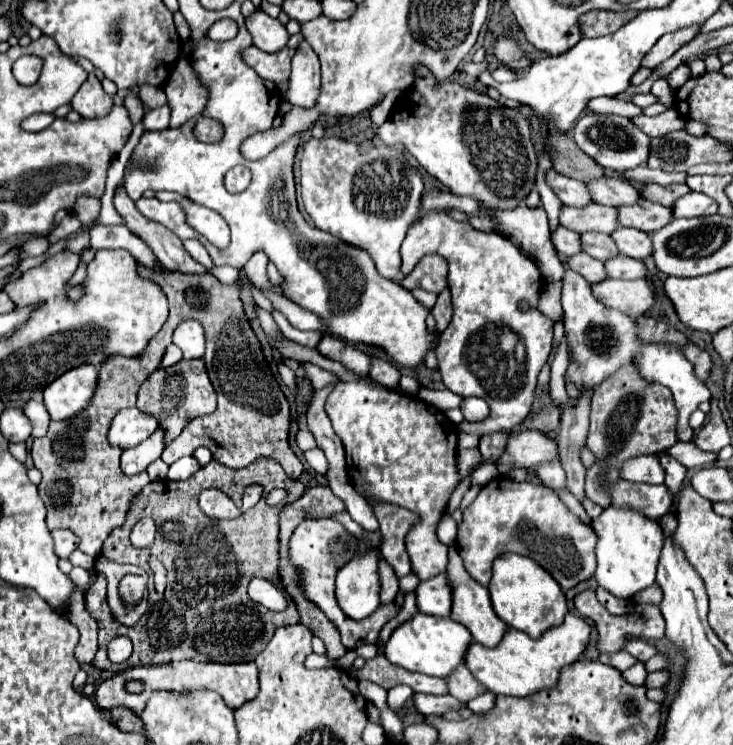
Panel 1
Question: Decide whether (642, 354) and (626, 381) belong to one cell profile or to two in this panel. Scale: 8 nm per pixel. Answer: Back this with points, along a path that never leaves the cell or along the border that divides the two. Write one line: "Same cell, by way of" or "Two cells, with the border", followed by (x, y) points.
Two cells, with the border (632, 369), (637, 371), (637, 375), (640, 375), (640, 378), (644, 379), (645, 383), (661, 384), (669, 388), (669, 391), (673, 394), (675, 407)

